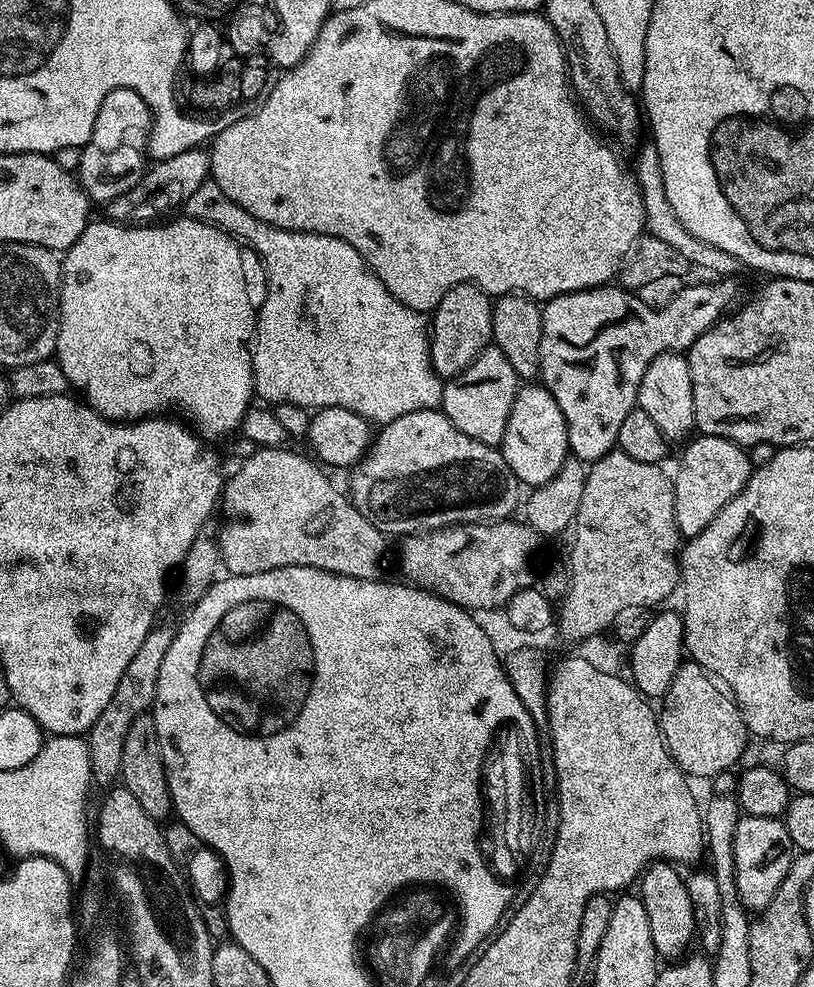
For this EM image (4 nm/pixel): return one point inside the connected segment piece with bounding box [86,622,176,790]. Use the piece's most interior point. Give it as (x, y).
(137, 688)

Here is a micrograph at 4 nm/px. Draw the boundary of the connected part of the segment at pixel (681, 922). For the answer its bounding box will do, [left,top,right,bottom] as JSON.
[638,860,696,962]

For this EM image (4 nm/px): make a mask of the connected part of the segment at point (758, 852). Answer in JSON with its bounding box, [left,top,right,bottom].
[734,815,794,910]

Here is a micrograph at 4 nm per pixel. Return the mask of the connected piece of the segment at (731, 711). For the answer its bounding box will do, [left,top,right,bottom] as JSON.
[659,662,750,778]

